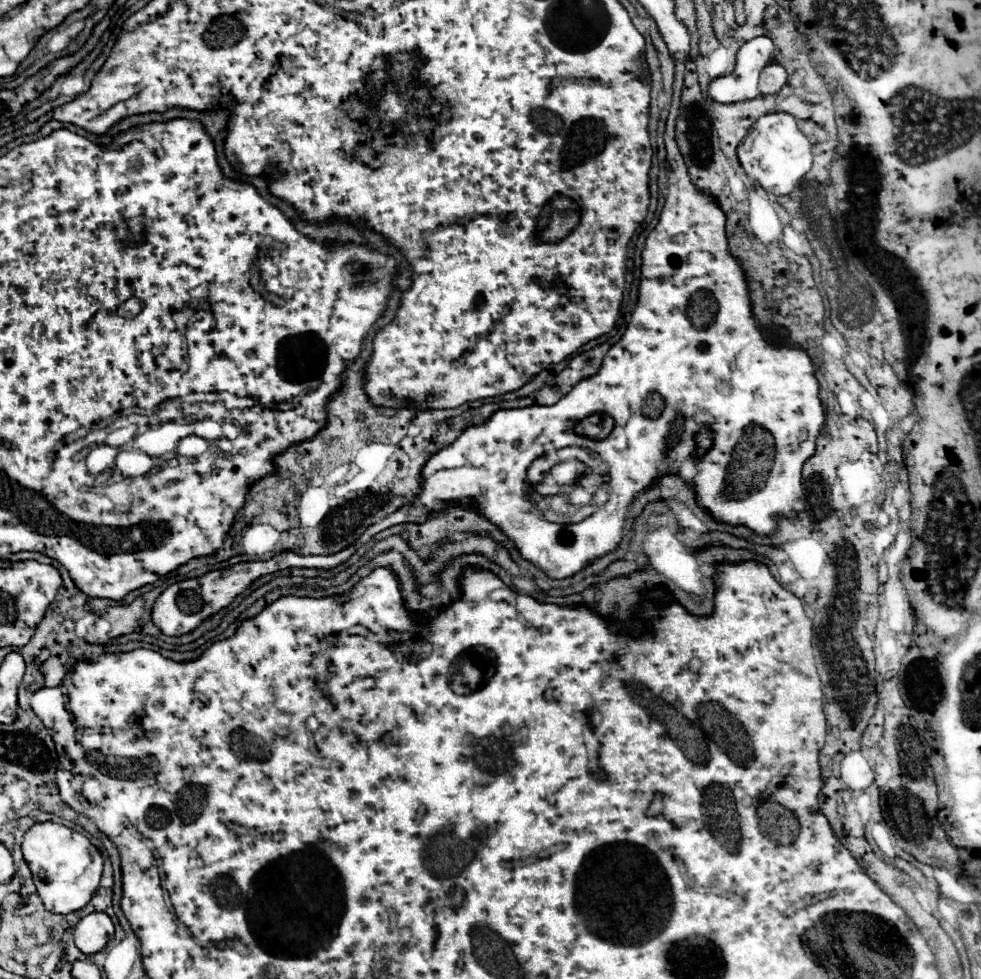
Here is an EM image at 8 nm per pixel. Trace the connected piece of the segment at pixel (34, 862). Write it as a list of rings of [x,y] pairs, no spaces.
[[[50,821],[36,823],[24,835],[22,853],[32,871],[38,895],[44,907],[52,913],[66,915],[82,909],[98,889],[102,877],[102,855],[82,833]]]

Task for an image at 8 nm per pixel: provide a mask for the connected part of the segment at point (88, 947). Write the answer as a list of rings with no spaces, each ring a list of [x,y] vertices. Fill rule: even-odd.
[[[102,911],[82,917],[74,929],[74,943],[86,955],[102,951],[112,937],[114,937],[112,919]]]

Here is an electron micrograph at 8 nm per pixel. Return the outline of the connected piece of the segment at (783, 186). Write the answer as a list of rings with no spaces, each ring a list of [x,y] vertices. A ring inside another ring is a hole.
[[[774,111],[762,115],[744,141],[738,147],[738,159],[744,165],[744,171],[762,185],[772,195],[788,195],[796,183],[810,171],[812,167],[812,149],[808,137],[798,129],[796,119],[790,113]],[[752,137],[752,147],[750,147]]]

